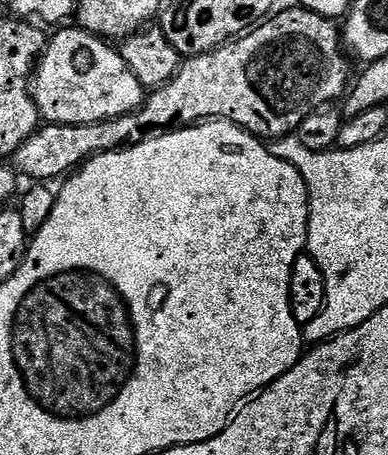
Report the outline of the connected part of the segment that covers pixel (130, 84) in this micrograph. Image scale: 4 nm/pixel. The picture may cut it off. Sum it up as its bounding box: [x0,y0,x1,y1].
[30,27,146,125]

